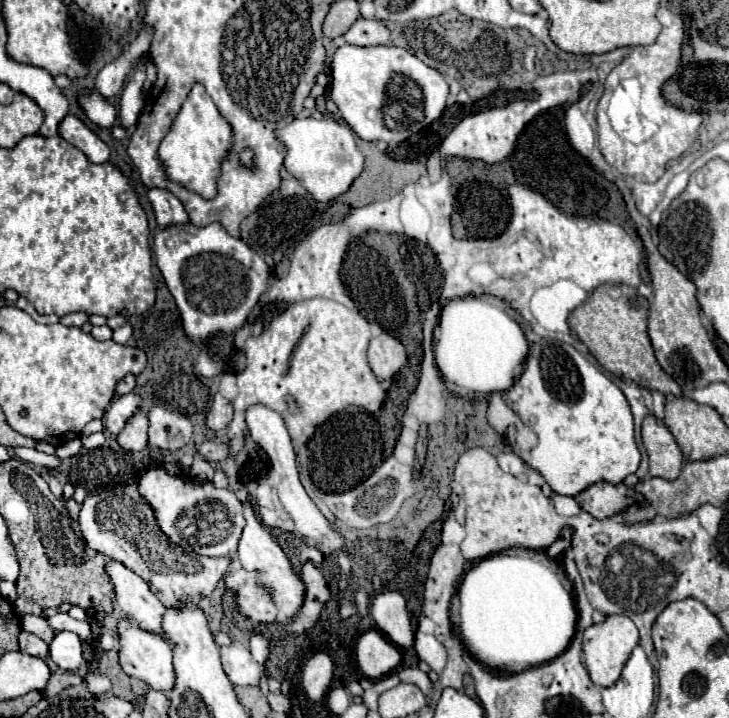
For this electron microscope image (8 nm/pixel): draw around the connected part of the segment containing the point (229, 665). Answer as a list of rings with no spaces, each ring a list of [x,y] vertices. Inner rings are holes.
[[[230,640],[230,646],[220,646],[222,668],[228,674],[230,682],[238,686],[258,686],[262,674],[258,662],[252,658],[250,650],[240,640]]]

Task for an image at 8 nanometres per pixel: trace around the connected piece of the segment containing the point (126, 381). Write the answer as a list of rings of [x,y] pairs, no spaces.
[[[128,374],[126,378],[122,378],[118,384],[116,384],[116,394],[122,396],[122,394],[130,394],[136,386],[136,378],[132,374]]]

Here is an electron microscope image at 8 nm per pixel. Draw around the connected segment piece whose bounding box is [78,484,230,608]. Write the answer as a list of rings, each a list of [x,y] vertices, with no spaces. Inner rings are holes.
[[[134,484],[120,486],[104,494],[86,496],[80,510],[80,532],[86,544],[144,578],[150,590],[164,602],[166,608],[176,606],[180,598],[196,598],[212,594],[214,586],[224,576],[230,558],[208,558],[194,552],[186,552],[176,546],[162,530],[156,526],[152,506],[140,498]]]

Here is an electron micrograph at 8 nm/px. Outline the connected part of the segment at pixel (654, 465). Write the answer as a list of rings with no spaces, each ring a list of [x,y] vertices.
[[[652,414],[644,418],[642,442],[650,458],[650,476],[676,480],[680,476],[684,456],[666,424]]]

